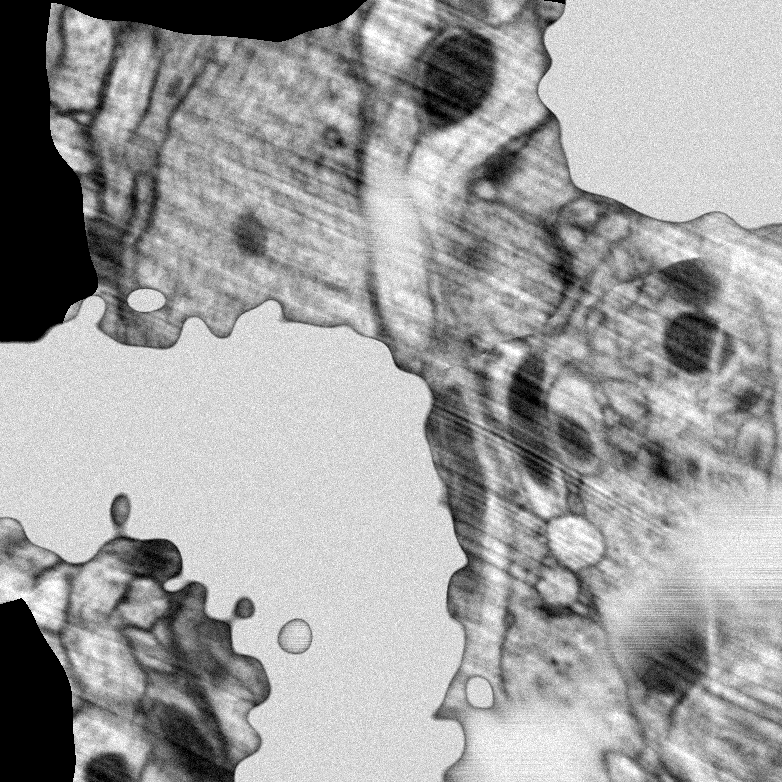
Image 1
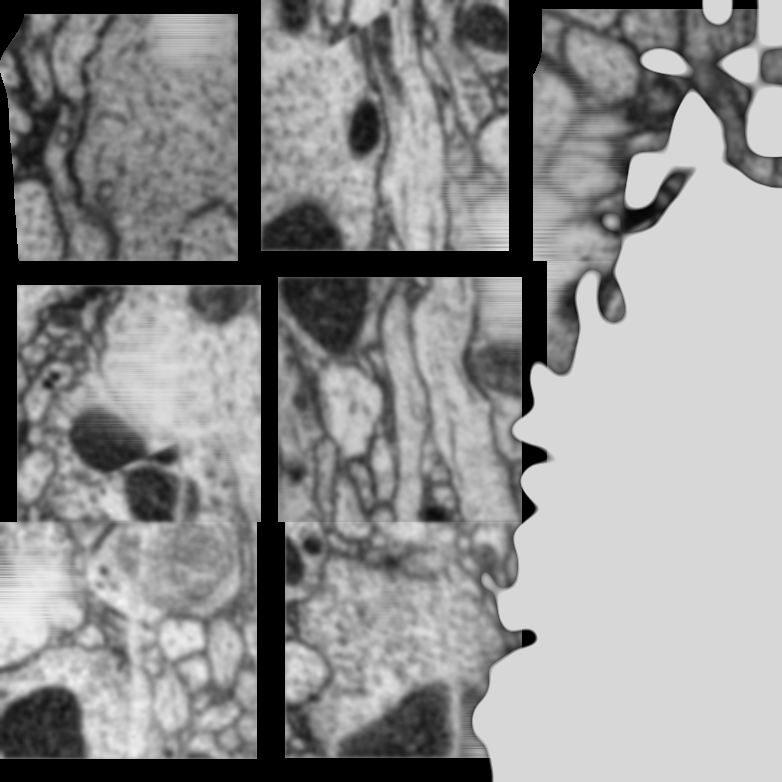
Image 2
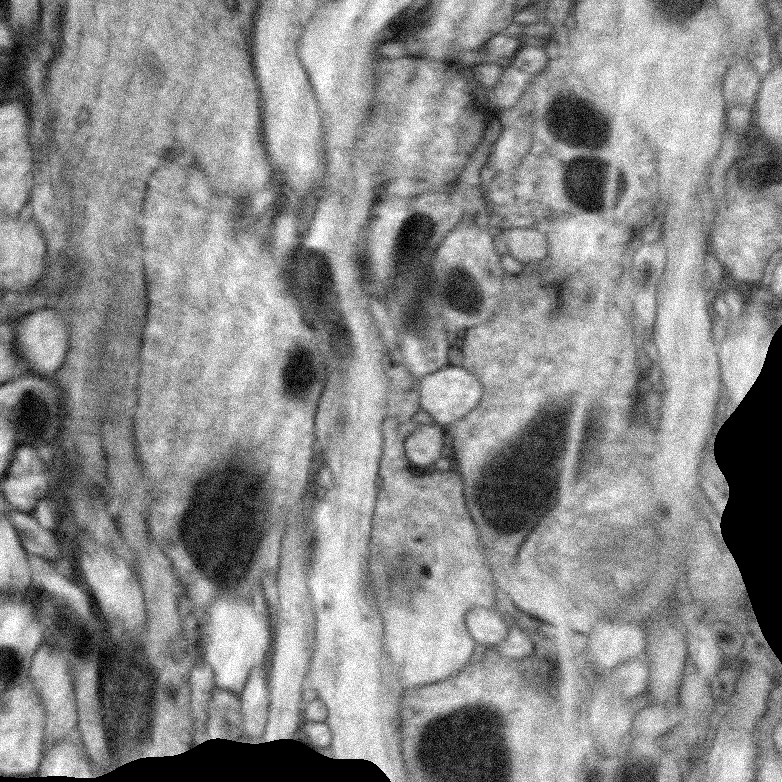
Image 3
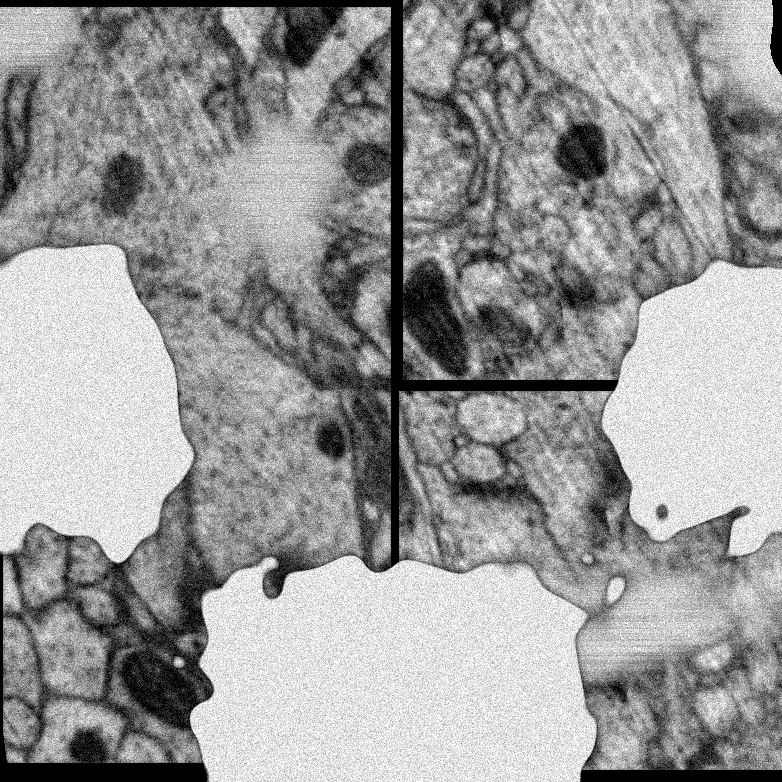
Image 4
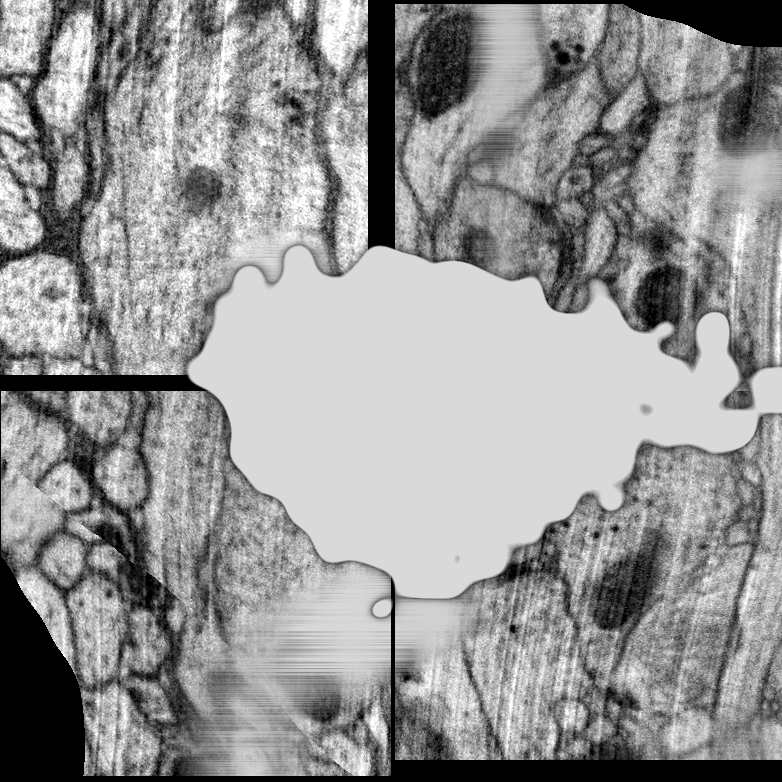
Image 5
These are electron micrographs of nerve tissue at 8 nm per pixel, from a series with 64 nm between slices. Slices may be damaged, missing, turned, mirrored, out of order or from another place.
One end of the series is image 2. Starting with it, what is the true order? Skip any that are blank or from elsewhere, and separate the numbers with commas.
2, 3, 1, 5, 4

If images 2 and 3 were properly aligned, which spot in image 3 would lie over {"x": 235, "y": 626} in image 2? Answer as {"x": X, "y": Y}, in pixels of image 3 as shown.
{"x": 675, "y": 622}

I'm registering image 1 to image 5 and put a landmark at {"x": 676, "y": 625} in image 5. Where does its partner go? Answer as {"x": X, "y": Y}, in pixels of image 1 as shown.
{"x": 727, "y": 700}

